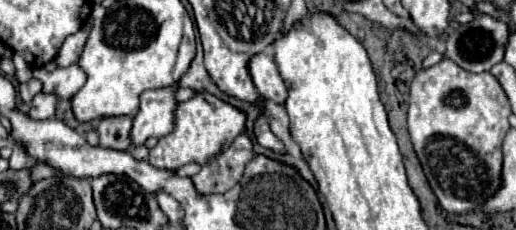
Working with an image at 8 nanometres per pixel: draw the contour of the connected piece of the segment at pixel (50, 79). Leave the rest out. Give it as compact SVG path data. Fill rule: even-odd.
M74 62L68 68L56 68L50 74L44 68L36 68L34 78L42 80L44 92L56 92L58 98L66 100L72 98L84 86L86 72L78 66L78 62Z

